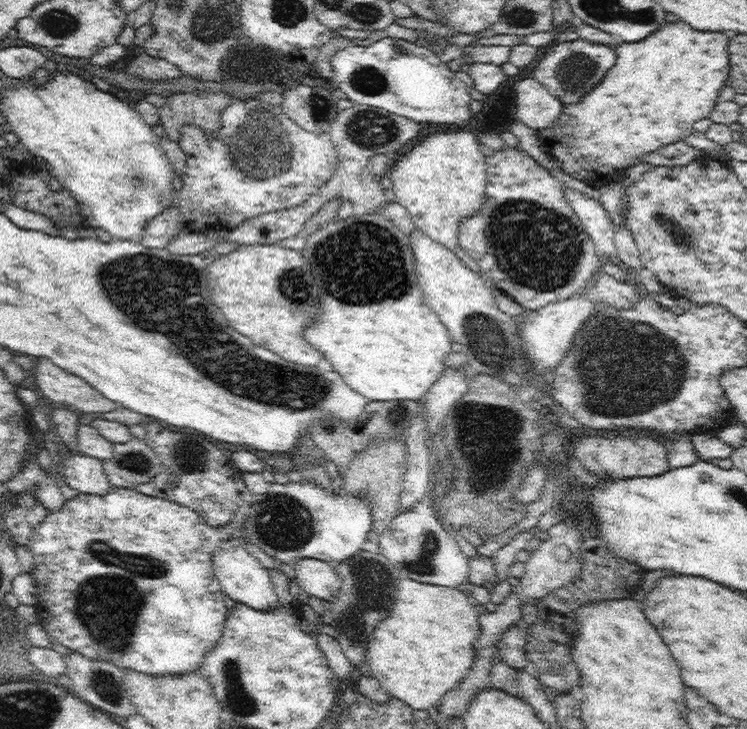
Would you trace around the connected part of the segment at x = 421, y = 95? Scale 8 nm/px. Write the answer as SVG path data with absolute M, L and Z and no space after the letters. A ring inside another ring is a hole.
M387 36L369 46L352 44L336 52L336 56L332 58L332 69L334 69L333 84L345 92L347 98L354 104L367 104L381 108L417 123L464 124L472 118L471 88L456 77L454 71L449 69L446 63L440 61L439 55L416 43Z

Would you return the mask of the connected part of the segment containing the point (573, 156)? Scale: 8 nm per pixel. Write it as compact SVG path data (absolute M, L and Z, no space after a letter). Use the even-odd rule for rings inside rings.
M680 20L674 23L665 22L664 26L660 26L656 32L652 32L648 38L642 38L638 42L620 42L614 47L617 56L616 64L608 70L606 76L590 92L587 92L580 99L580 102L563 105L562 114L560 114L558 120L548 128L539 129L538 138L541 140L544 148L550 152L551 156L562 162L561 170L572 178L577 178L591 187L600 187L609 182L620 181L620 173L630 168L630 166L640 163L640 160L646 154L650 154L650 152L654 152L654 150L658 150L662 146L682 141L684 136L692 134L694 122L710 116L715 104L720 100L720 90L725 86L727 76L729 75L730 63L727 46L730 36L730 34L724 32L698 32L687 22Z

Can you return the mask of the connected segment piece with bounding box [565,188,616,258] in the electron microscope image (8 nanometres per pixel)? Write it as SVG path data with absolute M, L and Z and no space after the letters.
M565 188L565 198L593 240L595 249L601 252L603 258L614 254L616 227L610 221L603 204L570 188Z

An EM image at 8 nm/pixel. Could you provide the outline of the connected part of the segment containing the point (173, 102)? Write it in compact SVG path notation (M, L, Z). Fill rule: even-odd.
M174 93L164 98L165 104L158 108L160 120L167 137L178 144L180 130L191 124L199 126L211 138L220 134L220 112L233 102L226 93Z

